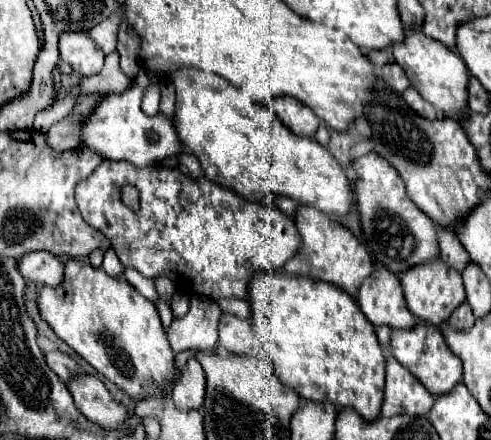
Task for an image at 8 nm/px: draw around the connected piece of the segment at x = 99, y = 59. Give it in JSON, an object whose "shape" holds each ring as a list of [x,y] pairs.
{"shape":[[[65,32],[59,38],[61,60],[65,60],[75,76],[95,76],[103,68],[105,54],[101,48],[87,36],[87,32]]]}

